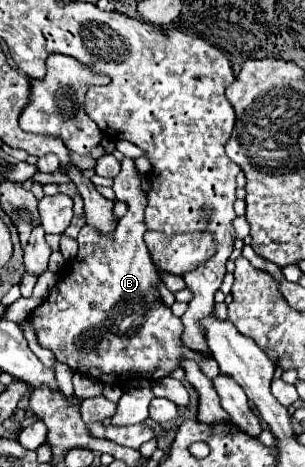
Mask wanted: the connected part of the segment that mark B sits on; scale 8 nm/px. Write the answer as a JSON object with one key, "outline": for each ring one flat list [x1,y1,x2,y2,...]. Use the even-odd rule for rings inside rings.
{"outline":[[122,159,122,171,114,179,112,189,116,200,125,202,128,211,110,235,98,233,90,225,82,227,78,235,78,255,66,265,68,271,58,279,48,299,30,315,38,343,50,349,60,363,102,383,122,385,124,381,140,377,158,381,180,367,184,357,196,359,208,379,218,377,220,371,214,359,182,347,182,321,172,315,170,307,166,307,158,295,162,277,142,239,146,231,144,209,148,195,140,187,134,159],[110,319,116,319,116,333,110,329]]}

